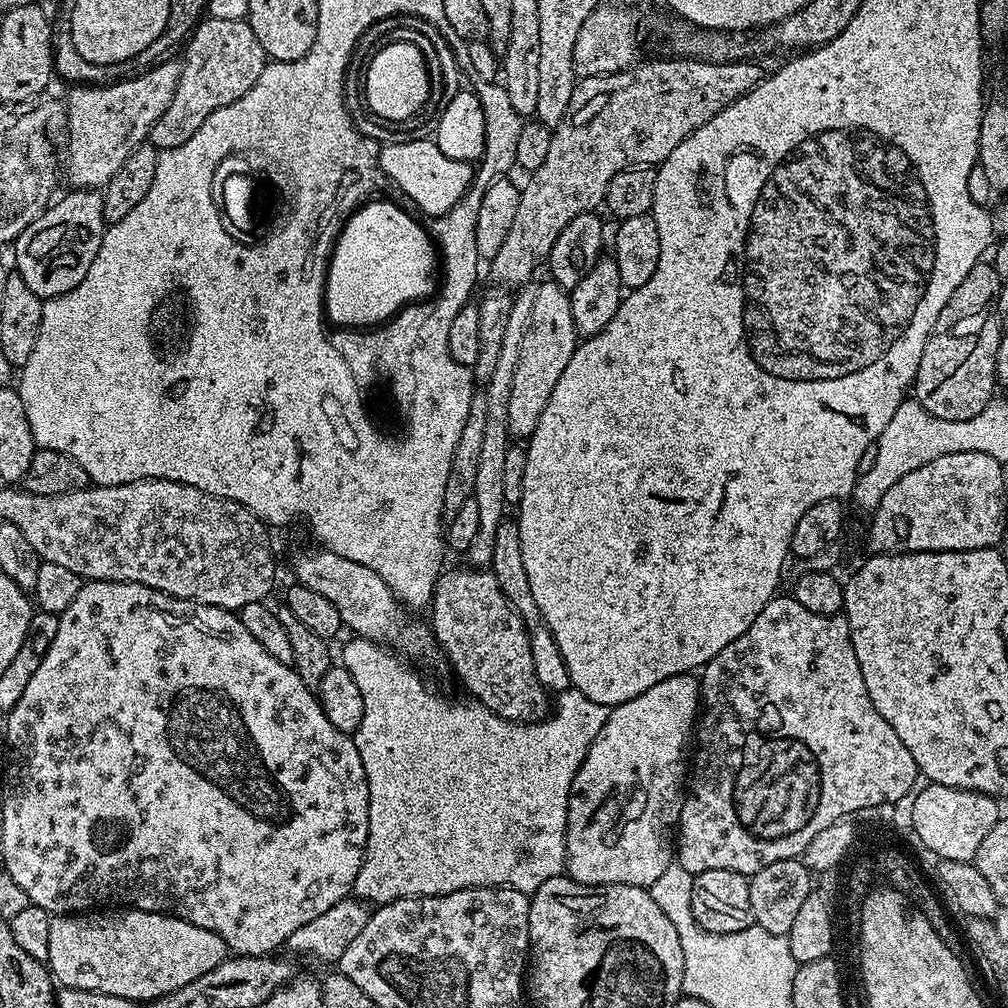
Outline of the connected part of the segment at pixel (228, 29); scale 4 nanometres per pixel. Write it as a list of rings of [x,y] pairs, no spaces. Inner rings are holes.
[[[216,17],[201,19],[186,41],[183,56],[174,98],[170,98],[170,106],[166,106],[162,118],[154,122],[150,133],[150,143],[158,150],[182,146],[214,110],[238,102],[238,98],[262,78],[266,66],[262,42],[254,38],[254,30],[244,18],[232,21]]]

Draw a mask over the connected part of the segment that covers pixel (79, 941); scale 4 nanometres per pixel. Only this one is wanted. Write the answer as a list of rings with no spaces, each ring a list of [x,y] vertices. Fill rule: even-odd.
[[[130,908],[124,911],[92,910],[87,914],[53,915],[50,922],[50,954],[46,964],[57,985],[65,988],[77,988],[78,990],[94,990],[102,994],[114,994],[118,998],[147,1002],[170,994],[170,990],[178,990],[178,986],[186,986],[186,982],[194,982],[198,978],[202,978],[202,974],[210,974],[210,970],[214,970],[214,966],[221,964],[228,955],[228,947],[224,945],[222,938],[218,938],[218,934],[214,934],[210,930],[202,930],[202,926],[194,926],[178,916],[170,916],[163,912],[140,912],[137,908]]]

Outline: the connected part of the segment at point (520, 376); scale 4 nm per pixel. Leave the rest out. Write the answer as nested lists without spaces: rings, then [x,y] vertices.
[[[555,282],[547,283],[535,285],[534,306],[530,310],[526,334],[522,338],[518,366],[514,366],[514,382],[510,386],[508,403],[508,435],[512,438],[527,438],[534,434],[538,426],[538,418],[542,418],[542,410],[546,410],[546,402],[550,402],[550,394],[554,394],[554,386],[558,386],[558,378],[562,378],[562,370],[566,370],[566,362],[570,362],[578,343],[574,314],[570,314],[568,292]]]

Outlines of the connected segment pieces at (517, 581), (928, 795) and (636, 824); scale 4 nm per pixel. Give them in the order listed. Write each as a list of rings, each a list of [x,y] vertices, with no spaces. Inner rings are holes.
[[[505,518],[494,534],[494,554],[490,570],[494,578],[498,578],[502,594],[511,602],[512,609],[520,615],[526,626],[530,638],[530,655],[534,658],[534,674],[538,674],[538,682],[542,682],[545,692],[549,694],[568,691],[572,687],[570,670],[566,670],[562,650],[558,650],[558,642],[554,642],[554,634],[550,634],[542,618],[542,610],[538,610],[538,602],[534,602],[534,594],[530,591],[530,578],[526,578],[526,566],[522,563],[522,542],[515,519]]]
[[[929,783],[926,790],[918,792],[914,802],[914,814],[910,825],[911,831],[916,831],[916,836],[940,860],[970,860],[975,861],[978,846],[982,846],[982,838],[990,834],[990,830],[1002,819],[1002,812],[998,805],[997,797],[987,796],[981,792],[971,792],[961,788],[951,788],[941,784]]]
[[[695,675],[671,676],[658,686],[650,686],[646,694],[638,694],[638,698],[630,698],[630,702],[615,705],[606,718],[606,726],[598,730],[598,738],[590,746],[582,766],[578,766],[578,774],[574,774],[574,782],[568,799],[568,821],[566,822],[566,872],[573,881],[580,886],[595,886],[598,884],[621,884],[622,886],[638,886],[650,889],[654,882],[665,873],[666,869],[674,862],[674,852],[668,847],[673,847],[674,833],[680,822],[680,811],[684,805],[686,795],[686,777],[690,772],[690,745],[694,740],[694,729],[698,724],[698,713],[701,711],[700,682]]]

